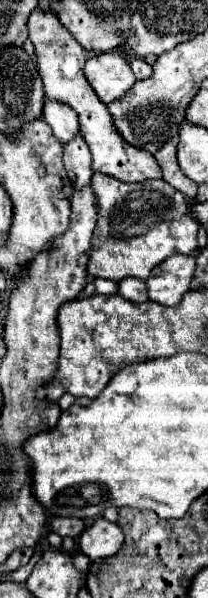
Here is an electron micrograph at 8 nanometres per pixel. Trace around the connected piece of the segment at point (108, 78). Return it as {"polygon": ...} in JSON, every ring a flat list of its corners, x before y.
{"polygon":[[118,52,90,56,86,60,84,74,104,104,122,98,136,82,128,60,124,60]]}

